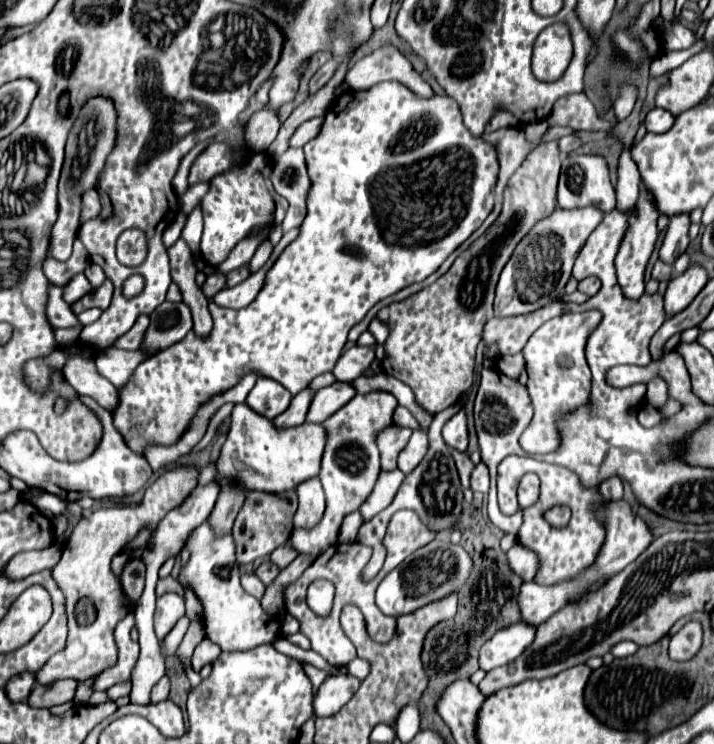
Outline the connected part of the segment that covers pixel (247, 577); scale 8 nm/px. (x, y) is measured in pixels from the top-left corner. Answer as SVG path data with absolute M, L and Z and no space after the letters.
M242 574L242 588L252 594L254 598L262 598L266 592L266 586L260 582L260 578L256 574Z

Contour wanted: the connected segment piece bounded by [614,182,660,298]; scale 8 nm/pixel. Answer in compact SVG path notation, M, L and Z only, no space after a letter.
M640 182L640 198L634 206L634 212L630 214L628 218L628 228L626 228L626 234L620 242L620 248L618 248L618 254L614 258L614 266L616 266L616 276L618 276L618 284L622 286L624 294L628 298L638 298L644 294L644 270L646 270L646 264L648 264L648 258L654 250L654 244L656 244L656 238L658 238L658 228L656 228L656 222L658 222L658 206L654 204L654 196L650 196L650 190Z

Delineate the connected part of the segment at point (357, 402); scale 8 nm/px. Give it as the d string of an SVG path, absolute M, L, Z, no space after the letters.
M380 390L370 394L356 394L346 406L342 406L324 422L328 440L322 456L320 480L326 492L326 512L314 528L292 532L292 546L300 554L318 556L326 548L330 548L330 544L336 544L344 516L358 510L360 504L370 496L380 474L380 452L376 446L376 436L382 428L388 428L392 424L396 406L398 400L390 392Z

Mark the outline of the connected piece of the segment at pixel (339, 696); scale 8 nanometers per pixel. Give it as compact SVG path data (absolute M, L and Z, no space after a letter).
M328 676L320 688L314 694L312 700L312 708L314 708L314 716L334 716L348 700L350 696L358 690L360 680L354 676Z

